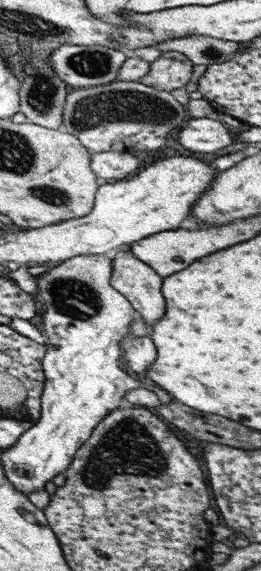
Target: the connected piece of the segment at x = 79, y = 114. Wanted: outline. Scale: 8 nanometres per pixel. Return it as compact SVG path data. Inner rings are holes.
M115 81L69 90L61 115L61 128L73 135L91 155L103 151L159 151L188 121L184 105L177 103L169 92L138 81Z

